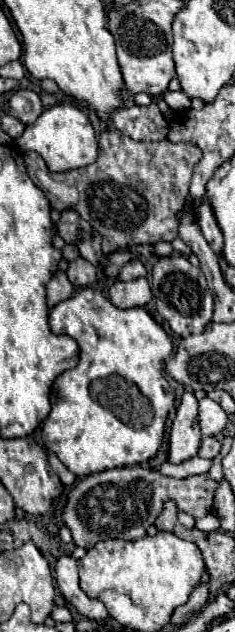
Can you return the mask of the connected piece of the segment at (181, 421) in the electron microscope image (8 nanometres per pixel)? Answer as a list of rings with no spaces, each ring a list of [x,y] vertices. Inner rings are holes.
[[[185,390],[183,400],[177,408],[177,416],[169,432],[169,462],[181,464],[197,456],[201,444],[201,432],[197,426],[197,398],[191,390]]]

